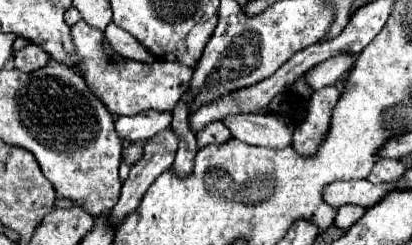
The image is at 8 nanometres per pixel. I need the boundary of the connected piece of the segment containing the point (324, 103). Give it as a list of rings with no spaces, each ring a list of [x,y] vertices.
[[[327,85],[327,87],[313,91],[307,117],[295,129],[295,135],[293,135],[293,147],[297,147],[299,153],[305,155],[305,153],[317,151],[317,143],[325,137],[329,115],[333,111],[339,95],[341,95],[341,91],[335,85]]]

